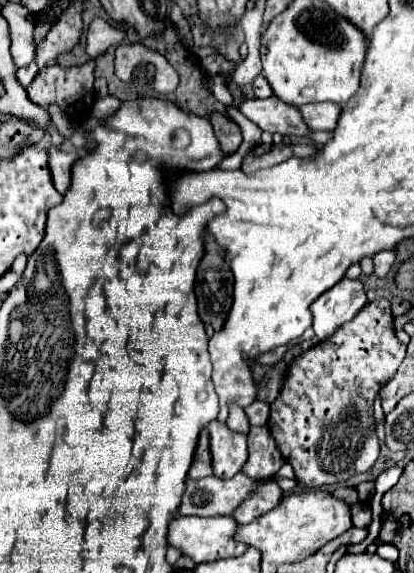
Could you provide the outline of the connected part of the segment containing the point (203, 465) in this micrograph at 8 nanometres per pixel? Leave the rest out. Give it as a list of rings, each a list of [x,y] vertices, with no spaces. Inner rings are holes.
[[[204,429],[204,433],[198,435],[198,445],[194,451],[194,459],[188,471],[190,479],[202,479],[206,475],[212,475],[212,467],[210,467],[210,447],[208,447],[208,433]]]

